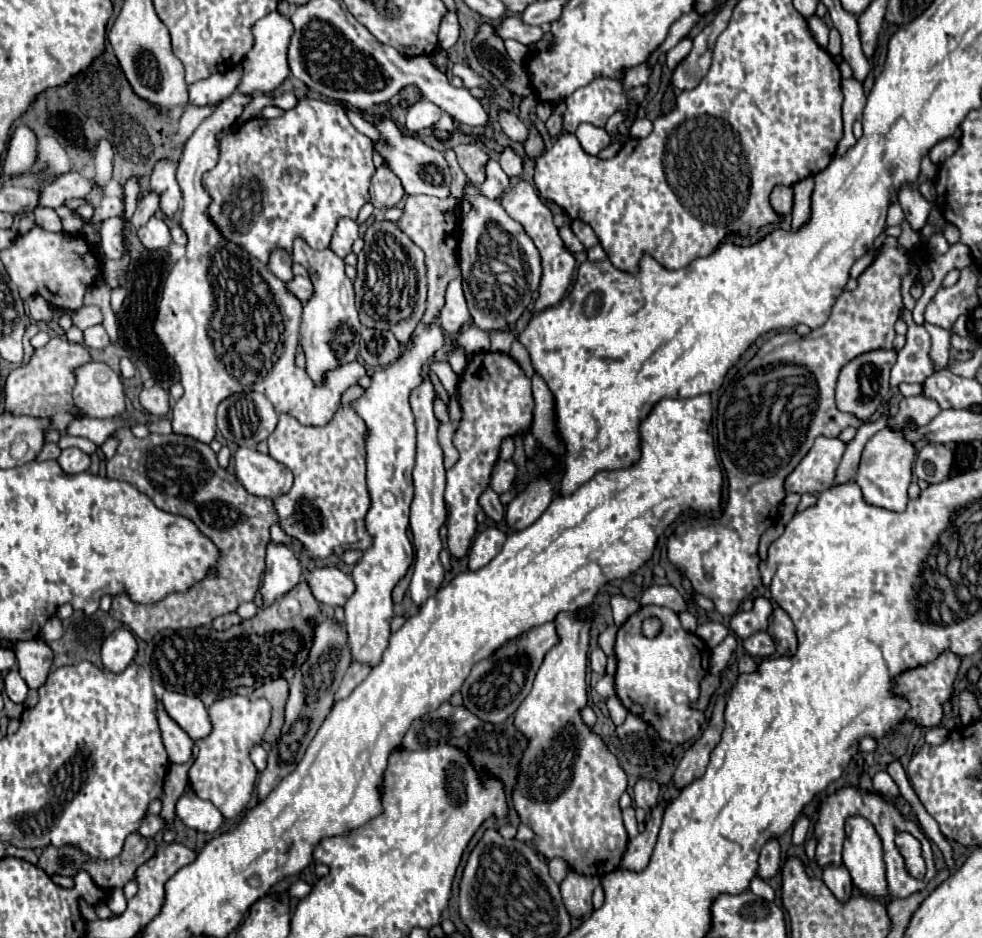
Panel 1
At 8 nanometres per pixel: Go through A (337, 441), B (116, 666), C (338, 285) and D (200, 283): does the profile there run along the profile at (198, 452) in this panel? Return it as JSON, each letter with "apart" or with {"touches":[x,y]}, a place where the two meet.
{"A":{"touches":[275,511]},"B":{"touches":[131,632]},"C":"apart","D":{"touches":[190,437]}}

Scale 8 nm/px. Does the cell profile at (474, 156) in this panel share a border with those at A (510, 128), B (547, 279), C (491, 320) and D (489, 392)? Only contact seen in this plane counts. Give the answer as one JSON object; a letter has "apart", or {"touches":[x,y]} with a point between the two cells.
{"A":"apart","B":"apart","C":{"touches":[472,182]},"D":"apart"}

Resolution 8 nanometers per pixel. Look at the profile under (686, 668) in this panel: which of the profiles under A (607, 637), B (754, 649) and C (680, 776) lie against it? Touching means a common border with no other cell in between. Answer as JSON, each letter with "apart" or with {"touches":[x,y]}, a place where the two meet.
{"A":{"touches":[614,641]},"B":"apart","C":{"touches":[701,730]}}

